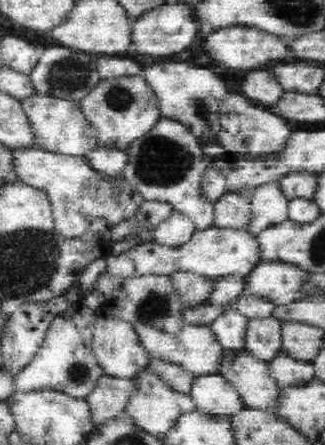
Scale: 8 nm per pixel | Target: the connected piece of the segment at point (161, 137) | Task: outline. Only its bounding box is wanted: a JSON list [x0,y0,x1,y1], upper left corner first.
[119,117,214,230]

